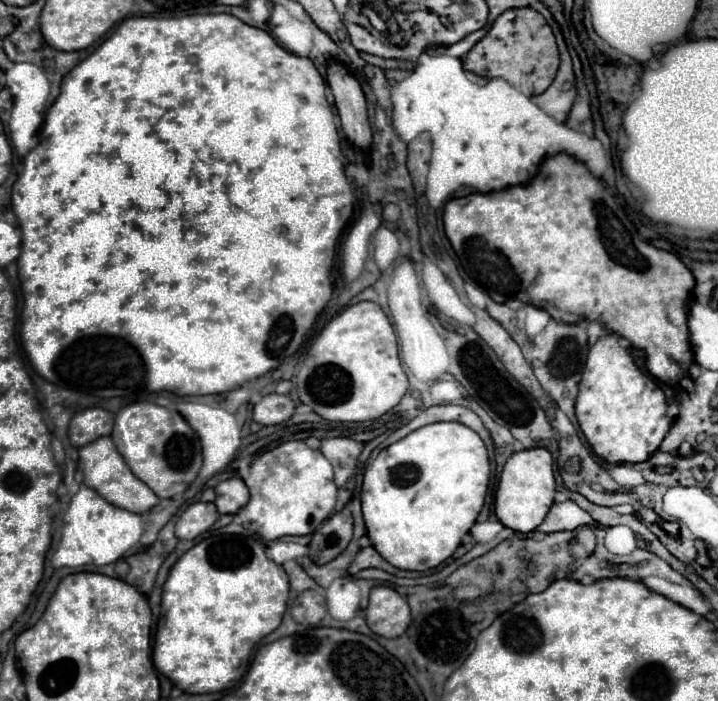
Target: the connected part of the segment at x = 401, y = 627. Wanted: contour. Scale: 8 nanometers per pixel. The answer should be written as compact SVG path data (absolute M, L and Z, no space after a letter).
M379 585L371 591L365 619L373 633L393 639L405 633L411 623L411 613L407 601L395 589Z

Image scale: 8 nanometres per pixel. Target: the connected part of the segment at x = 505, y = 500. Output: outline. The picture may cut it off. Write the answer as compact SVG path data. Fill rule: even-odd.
M543 447L523 449L513 453L503 467L499 487L495 493L495 515L505 527L517 533L531 533L543 523L553 503L553 497L555 497L555 475L551 453Z

